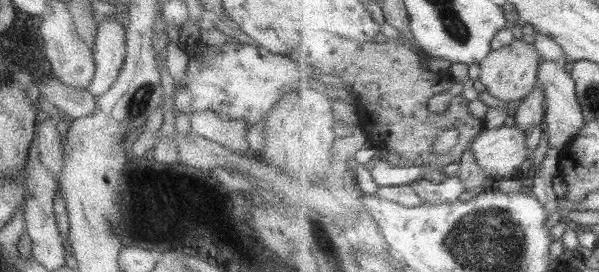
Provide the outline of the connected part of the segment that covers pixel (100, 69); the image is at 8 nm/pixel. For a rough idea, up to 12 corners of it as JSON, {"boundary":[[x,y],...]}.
{"boundary":[[103,22],[88,91],[113,85],[126,58],[126,27]]}

